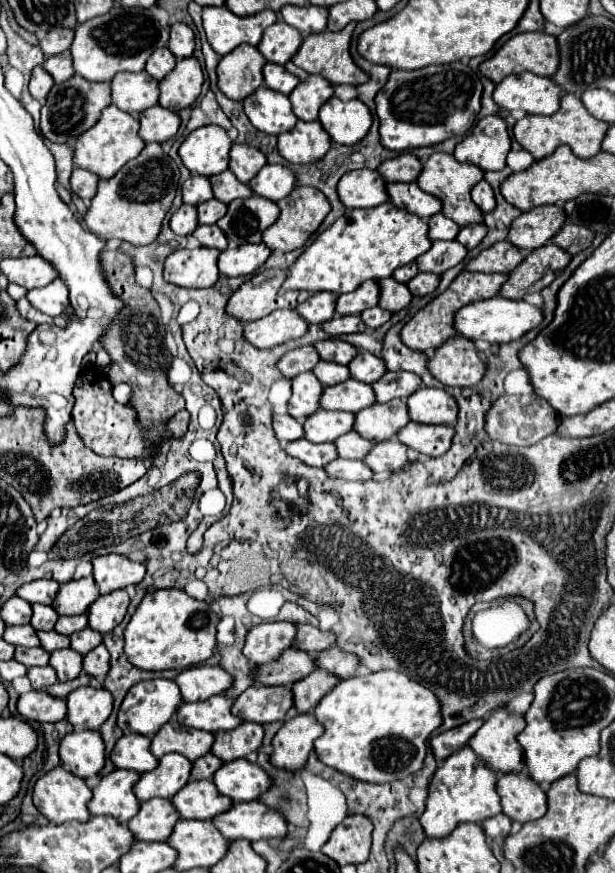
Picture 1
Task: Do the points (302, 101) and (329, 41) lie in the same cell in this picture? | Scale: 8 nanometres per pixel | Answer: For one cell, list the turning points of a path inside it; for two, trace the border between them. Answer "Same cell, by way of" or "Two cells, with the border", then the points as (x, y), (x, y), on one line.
Two cells, with the border (292, 61), (295, 66), (302, 68), (305, 72), (323, 76), (325, 80), (334, 85)

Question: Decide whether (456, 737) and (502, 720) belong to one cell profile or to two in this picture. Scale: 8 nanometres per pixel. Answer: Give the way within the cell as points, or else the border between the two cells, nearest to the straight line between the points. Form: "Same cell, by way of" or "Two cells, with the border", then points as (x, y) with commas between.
Two cells, with the border (469, 745), (471, 738), (477, 733), (477, 730), (479, 730), (479, 728), (481, 728), (481, 726), (483, 726), (483, 724), (485, 723), (485, 718)

